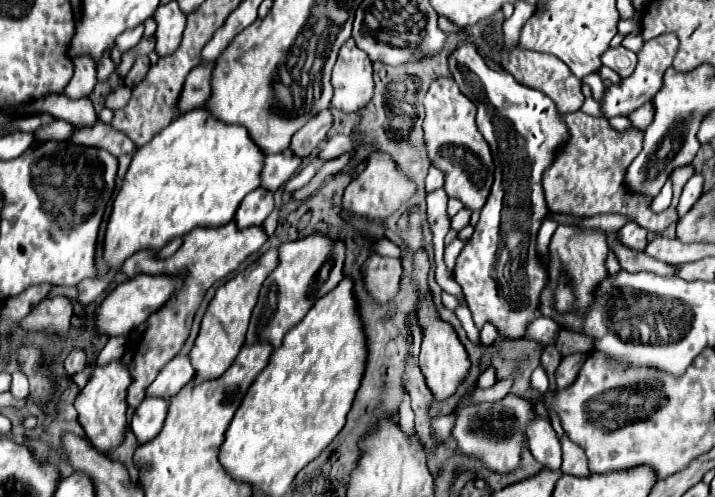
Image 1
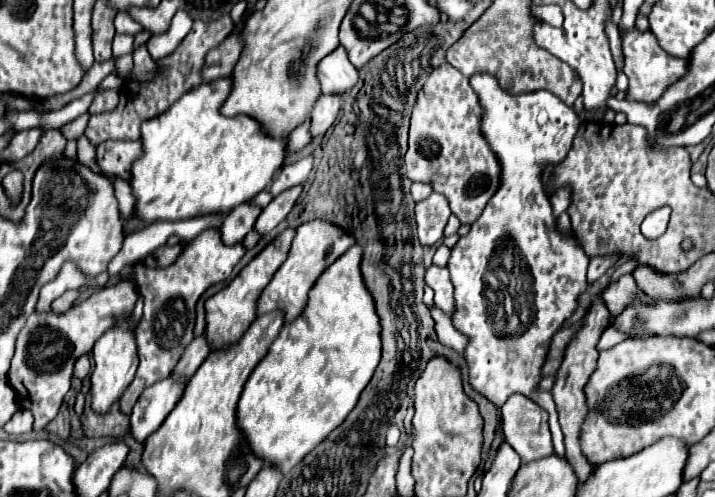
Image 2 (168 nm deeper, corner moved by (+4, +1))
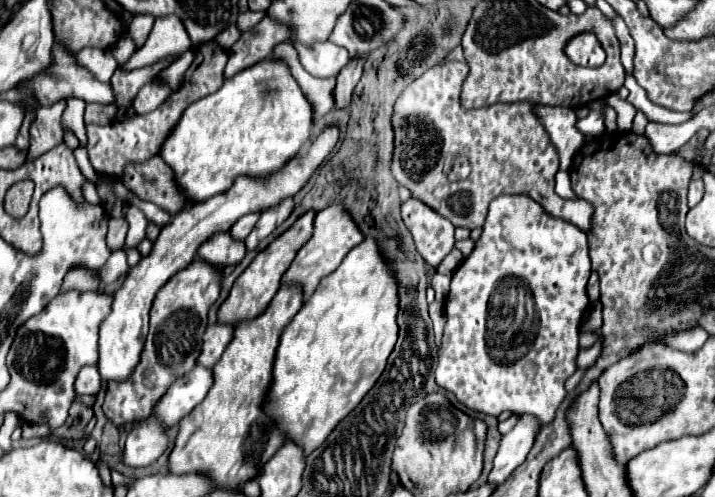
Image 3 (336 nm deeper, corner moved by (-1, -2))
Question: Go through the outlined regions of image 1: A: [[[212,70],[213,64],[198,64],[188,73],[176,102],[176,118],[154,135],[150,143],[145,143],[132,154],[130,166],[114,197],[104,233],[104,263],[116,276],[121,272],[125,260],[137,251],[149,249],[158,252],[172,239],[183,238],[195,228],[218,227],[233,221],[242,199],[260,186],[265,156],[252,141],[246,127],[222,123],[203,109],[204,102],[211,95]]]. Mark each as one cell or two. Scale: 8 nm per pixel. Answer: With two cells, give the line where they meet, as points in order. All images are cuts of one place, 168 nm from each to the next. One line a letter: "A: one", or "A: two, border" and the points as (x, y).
A: two, border (202, 106), (184, 111), (177, 116)

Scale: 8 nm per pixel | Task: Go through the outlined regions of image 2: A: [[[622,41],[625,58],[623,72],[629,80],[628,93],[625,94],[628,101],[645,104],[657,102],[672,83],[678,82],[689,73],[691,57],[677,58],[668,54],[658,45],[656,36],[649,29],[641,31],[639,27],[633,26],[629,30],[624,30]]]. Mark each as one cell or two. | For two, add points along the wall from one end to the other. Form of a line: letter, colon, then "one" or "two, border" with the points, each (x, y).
A: one

